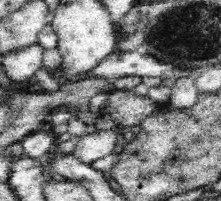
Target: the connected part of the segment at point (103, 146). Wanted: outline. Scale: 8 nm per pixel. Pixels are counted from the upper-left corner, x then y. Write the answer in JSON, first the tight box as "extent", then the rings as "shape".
{"extent":[71,129,120,165],"shape":[[[114,129],[97,130],[93,133],[84,134],[71,153],[82,164],[90,165],[94,160],[104,158],[111,152],[119,150],[118,136],[120,136],[120,133],[114,131]]]}

